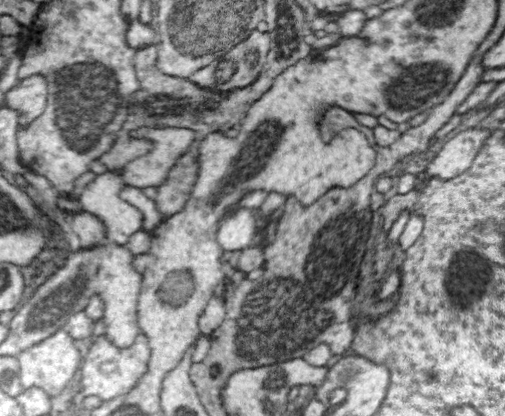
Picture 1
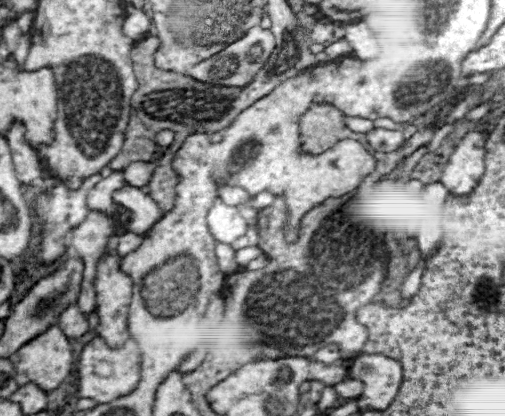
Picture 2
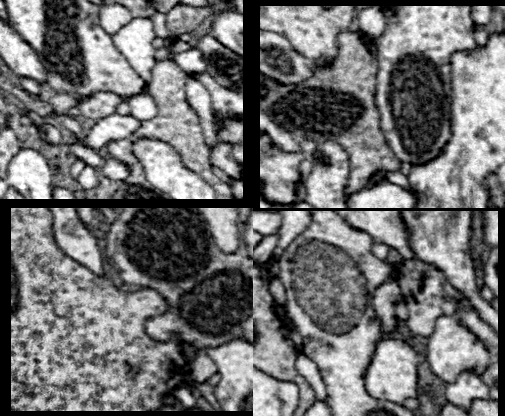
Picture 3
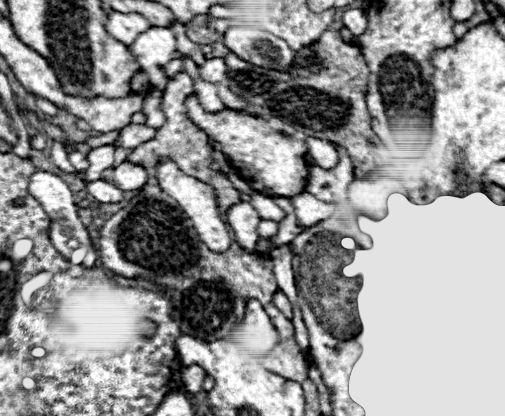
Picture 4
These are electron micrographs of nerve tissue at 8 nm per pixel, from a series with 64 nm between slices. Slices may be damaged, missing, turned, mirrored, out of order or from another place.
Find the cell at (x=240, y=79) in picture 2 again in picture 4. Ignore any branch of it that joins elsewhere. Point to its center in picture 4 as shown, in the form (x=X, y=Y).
(x=253, y=45)

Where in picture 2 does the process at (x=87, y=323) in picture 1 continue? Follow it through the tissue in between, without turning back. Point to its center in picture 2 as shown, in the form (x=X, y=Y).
(x=74, y=324)

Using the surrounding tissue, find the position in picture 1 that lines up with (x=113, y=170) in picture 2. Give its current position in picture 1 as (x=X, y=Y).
(x=107, y=165)

